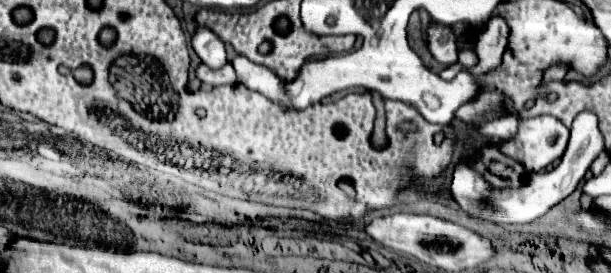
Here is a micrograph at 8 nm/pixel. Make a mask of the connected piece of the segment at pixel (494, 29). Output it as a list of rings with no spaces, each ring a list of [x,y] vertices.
[[[494,16],[482,26],[478,38],[476,38],[476,54],[478,54],[478,64],[468,69],[474,76],[484,74],[492,68],[496,68],[502,60],[502,54],[506,50],[510,36],[510,26],[506,24],[504,16]]]

